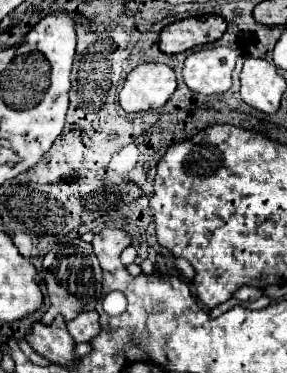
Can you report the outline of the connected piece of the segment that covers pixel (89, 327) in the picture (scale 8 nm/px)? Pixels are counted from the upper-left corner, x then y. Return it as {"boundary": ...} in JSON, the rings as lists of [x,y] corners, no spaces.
{"boundary":[[[86,312],[78,314],[74,322],[68,322],[68,332],[76,342],[90,342],[98,332],[100,332],[100,322],[98,322],[98,312]]]}

